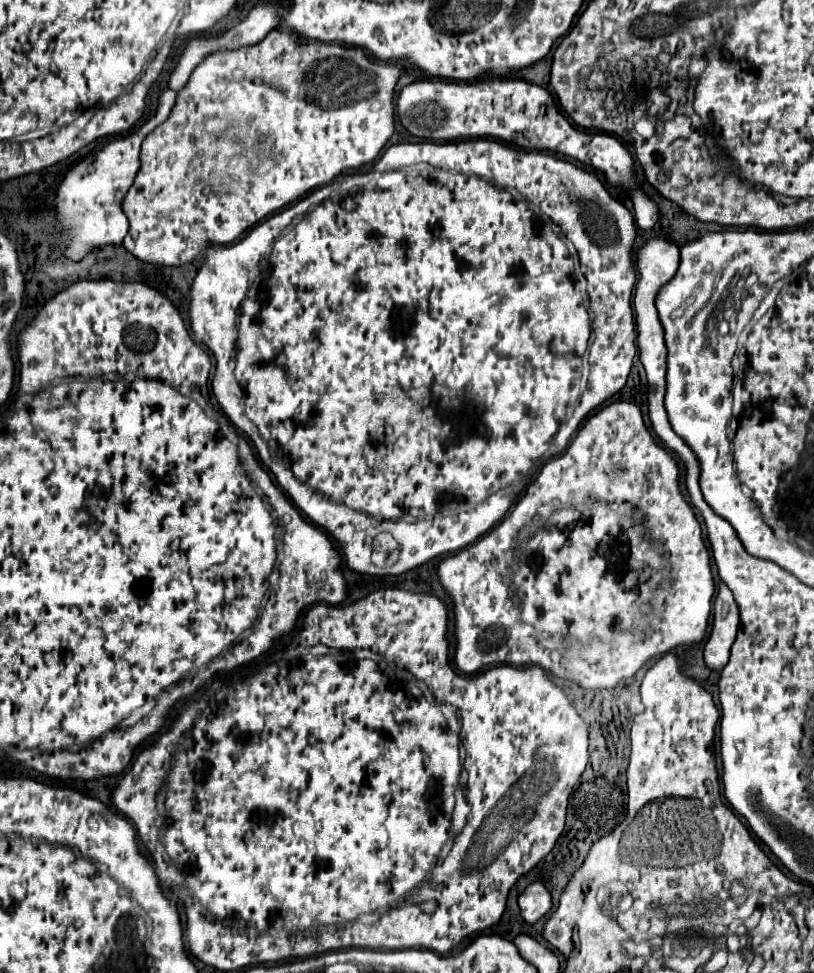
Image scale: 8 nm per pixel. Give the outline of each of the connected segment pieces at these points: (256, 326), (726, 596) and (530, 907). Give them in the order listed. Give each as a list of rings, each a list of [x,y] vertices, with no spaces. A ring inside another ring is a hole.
[[[468,139],[468,141],[454,141],[454,143],[445,143],[445,144],[439,144],[439,145],[438,145],[438,143],[435,143],[435,142],[431,142],[431,144],[430,144],[430,142],[420,142],[420,143],[399,143],[399,144],[395,144],[395,145],[391,145],[391,146],[390,146],[390,147],[388,147],[388,148],[387,148],[387,149],[386,149],[386,150],[385,150],[385,152],[384,152],[384,154],[383,154],[383,156],[381,156],[381,157],[380,157],[380,158],[379,158],[379,159],[378,159],[378,160],[377,160],[377,161],[376,161],[376,162],[374,162],[374,163],[373,163],[373,165],[372,165],[372,166],[371,166],[371,168],[370,168],[370,169],[369,169],[369,170],[367,170],[367,172],[366,172],[366,173],[365,173],[365,172],[361,172],[361,171],[356,171],[356,172],[355,172],[355,173],[348,173],[348,174],[344,174],[344,175],[341,175],[341,176],[339,176],[339,177],[338,177],[338,178],[336,178],[336,179],[335,179],[335,180],[334,180],[334,181],[333,181],[333,182],[332,182],[332,183],[330,183],[330,184],[329,184],[329,185],[327,185],[327,186],[324,186],[324,187],[321,187],[321,188],[318,188],[318,189],[316,189],[316,191],[315,191],[315,192],[314,192],[314,193],[313,193],[313,191],[312,191],[312,192],[311,192],[311,193],[310,193],[310,195],[306,195],[306,197],[304,197],[304,199],[300,199],[300,201],[298,201],[298,203],[294,203],[294,205],[290,205],[290,207],[288,207],[288,209],[284,209],[284,211],[280,211],[280,213],[276,213],[276,215],[272,215],[272,217],[270,217],[270,219],[266,219],[266,221],[264,221],[264,223],[260,223],[260,225],[258,225],[258,227],[254,227],[254,229],[252,229],[252,231],[250,231],[250,233],[248,233],[248,235],[246,235],[246,237],[244,237],[244,239],[242,239],[242,241],[238,241],[238,243],[234,243],[234,245],[228,245],[228,247],[216,247],[216,245],[214,245],[214,247],[208,247],[208,244],[202,244],[202,245],[201,245],[201,251],[202,251],[202,252],[204,252],[204,253],[206,253],[206,261],[204,261],[204,265],[202,265],[202,267],[200,267],[200,271],[198,271],[198,275],[196,275],[196,279],[194,279],[194,285],[192,285],[192,301],[190,301],[190,328],[191,328],[191,331],[192,331],[192,333],[193,333],[193,336],[194,336],[194,340],[195,340],[195,341],[196,341],[196,342],[197,342],[197,343],[200,343],[200,344],[202,344],[202,345],[206,345],[206,347],[208,347],[208,349],[210,349],[210,351],[212,351],[212,353],[214,353],[214,357],[216,357],[216,373],[214,373],[214,379],[212,379],[212,392],[213,392],[213,389],[214,389],[214,392],[213,392],[213,394],[214,394],[214,395],[215,395],[215,397],[216,397],[216,399],[217,399],[217,401],[218,401],[218,403],[219,403],[219,404],[220,404],[220,405],[221,405],[221,407],[222,407],[222,409],[223,409],[223,411],[224,411],[224,412],[225,412],[225,414],[226,414],[226,415],[227,415],[227,417],[228,417],[228,418],[229,418],[229,420],[230,420],[230,421],[231,421],[231,422],[232,422],[232,423],[233,423],[233,424],[234,424],[234,425],[235,425],[235,426],[236,426],[236,427],[237,427],[237,428],[238,428],[238,429],[239,429],[239,430],[240,430],[240,431],[242,431],[242,432],[244,432],[244,434],[245,434],[245,435],[246,435],[246,436],[247,436],[247,437],[248,437],[248,438],[249,438],[249,437],[250,437],[250,438],[249,438],[249,439],[252,439],[252,443],[254,443],[254,445],[256,445],[256,449],[258,449],[258,455],[260,455],[260,459],[262,459],[262,463],[264,463],[264,465],[266,465],[266,467],[268,467],[268,469],[270,469],[270,471],[272,471],[272,473],[274,473],[274,477],[276,477],[276,481],[278,481],[278,485],[280,485],[280,487],[282,487],[282,489],[284,489],[284,493],[286,493],[286,495],[288,495],[288,497],[290,497],[290,499],[292,499],[292,503],[294,503],[294,505],[296,505],[296,507],[298,507],[298,509],[300,509],[300,511],[304,511],[304,515],[306,515],[306,517],[308,517],[308,519],[310,519],[310,521],[312,521],[312,523],[316,523],[316,525],[318,525],[318,527],[322,527],[322,529],[324,529],[324,531],[328,531],[328,533],[330,533],[330,535],[332,535],[332,537],[334,537],[334,539],[336,539],[336,541],[338,541],[338,545],[340,545],[340,549],[342,549],[342,553],[344,553],[344,557],[346,557],[346,563],[348,563],[348,567],[350,567],[350,569],[354,569],[354,571],[358,571],[358,573],[368,573],[368,575],[400,575],[400,573],[406,573],[406,571],[410,571],[410,569],[414,569],[414,567],[420,567],[420,565],[422,565],[422,563],[426,563],[426,561],[430,561],[430,559],[434,559],[434,557],[438,557],[438,555],[444,555],[444,553],[452,553],[452,551],[458,551],[458,549],[462,549],[462,547],[466,547],[466,545],[470,545],[470,543],[474,543],[474,541],[476,541],[476,539],[478,539],[478,537],[480,537],[480,535],[484,535],[484,533],[486,533],[486,531],[488,531],[488,529],[492,529],[492,527],[494,527],[494,525],[496,525],[496,523],[498,523],[498,521],[500,521],[500,519],[502,519],[502,517],[504,517],[504,515],[506,515],[506,511],[508,511],[508,507],[510,507],[510,505],[512,505],[512,501],[514,501],[514,499],[516,499],[516,497],[518,497],[518,495],[520,495],[520,493],[522,493],[522,489],[524,489],[524,477],[528,477],[528,473],[530,473],[530,469],[532,469],[532,467],[534,467],[534,463],[536,463],[536,462],[539,462],[539,461],[543,461],[543,462],[544,462],[544,461],[545,461],[545,460],[547,460],[547,459],[550,459],[550,458],[552,458],[552,457],[555,457],[555,456],[557,456],[557,455],[559,455],[559,453],[561,453],[561,452],[563,452],[563,451],[565,451],[565,450],[566,450],[566,448],[567,448],[567,447],[568,447],[568,446],[567,446],[567,445],[568,445],[568,444],[569,444],[569,442],[570,442],[570,437],[572,437],[572,436],[573,436],[573,435],[574,435],[574,434],[576,434],[576,431],[578,431],[578,427],[580,427],[580,425],[581,425],[581,423],[582,423],[582,421],[584,421],[584,419],[586,419],[586,417],[588,417],[588,415],[590,415],[590,413],[592,413],[592,411],[594,411],[594,409],[596,409],[596,407],[600,407],[600,405],[602,405],[602,403],[604,403],[604,401],[606,401],[606,399],[610,399],[610,397],[612,397],[612,395],[616,395],[616,393],[618,393],[618,391],[620,391],[620,389],[622,389],[622,387],[624,387],[624,385],[626,385],[626,379],[628,379],[628,375],[630,375],[630,369],[632,369],[632,359],[634,359],[634,355],[636,355],[636,331],[634,331],[634,321],[632,321],[632,307],[630,307],[630,297],[632,297],[632,289],[634,289],[634,281],[636,281],[636,267],[634,267],[634,259],[632,259],[632,247],[634,247],[634,241],[636,241],[636,225],[634,225],[634,217],[632,217],[632,213],[630,213],[630,211],[628,211],[628,209],[626,209],[626,207],[624,207],[624,205],[622,205],[622,203],[618,203],[618,201],[616,201],[616,199],[614,199],[614,197],[610,197],[610,193],[608,193],[608,191],[606,191],[606,187],[604,187],[604,185],[602,185],[602,183],[600,183],[600,179],[596,179],[596,175],[594,175],[594,173],[590,173],[590,171],[586,171],[586,169],[580,169],[580,167],[576,167],[576,165],[572,165],[572,163],[568,163],[568,161],[562,161],[562,159],[558,159],[558,157],[552,157],[552,155],[546,155],[546,153],[534,153],[534,151],[530,151],[530,153],[524,153],[524,151],[522,151],[522,149],[518,149],[518,151],[516,151],[516,149],[514,149],[514,147],[510,147],[510,145],[504,145],[504,143],[498,143],[498,141],[492,141],[492,139]],[[296,217],[302,217],[302,219],[300,219],[300,223],[298,223],[298,225],[294,225],[294,227],[290,227],[290,225],[292,225],[292,221],[294,221],[294,219],[296,219]],[[560,231],[561,231],[561,232],[562,232],[562,233],[563,233],[563,234],[564,234],[564,237],[567,237],[567,240],[570,240],[570,241],[572,241],[572,245],[574,245],[574,247],[576,247],[576,251],[577,251],[577,252],[578,252],[578,256],[576,256],[576,255],[573,255],[573,252],[574,252],[574,251],[575,251],[575,249],[574,249],[574,247],[573,247],[573,246],[572,246],[572,245],[571,245],[571,244],[570,244],[570,243],[568,243],[568,247],[569,247],[569,251],[570,251],[570,253],[568,253],[568,249],[567,249],[567,244],[565,244],[565,243],[564,243],[564,240],[563,240],[563,239],[562,239],[562,237],[561,237],[561,236],[562,236],[562,234],[560,234]],[[384,532],[388,532],[388,533],[390,533],[390,534],[391,534],[391,535],[392,535],[392,537],[394,537],[394,539],[396,539],[396,541],[398,541],[398,547],[400,547],[400,555],[398,555],[398,561],[396,561],[396,563],[394,563],[394,565],[388,565],[388,567],[376,567],[376,565],[374,565],[374,563],[372,563],[372,543],[373,543],[373,541],[374,541],[374,539],[375,539],[375,537],[376,537],[376,535],[378,535],[378,534],[380,534],[380,533],[384,533]]]
[[[722,583],[714,601],[714,625],[704,649],[704,663],[712,671],[722,671],[730,657],[730,647],[738,631],[738,605],[732,591]]]
[[[540,881],[530,883],[530,885],[524,889],[524,893],[520,893],[518,905],[520,905],[520,913],[522,913],[524,921],[526,921],[526,923],[536,923],[536,921],[542,919],[542,917],[550,911],[550,907],[552,907],[552,903],[550,903],[550,893],[548,893],[548,889],[546,889]]]

